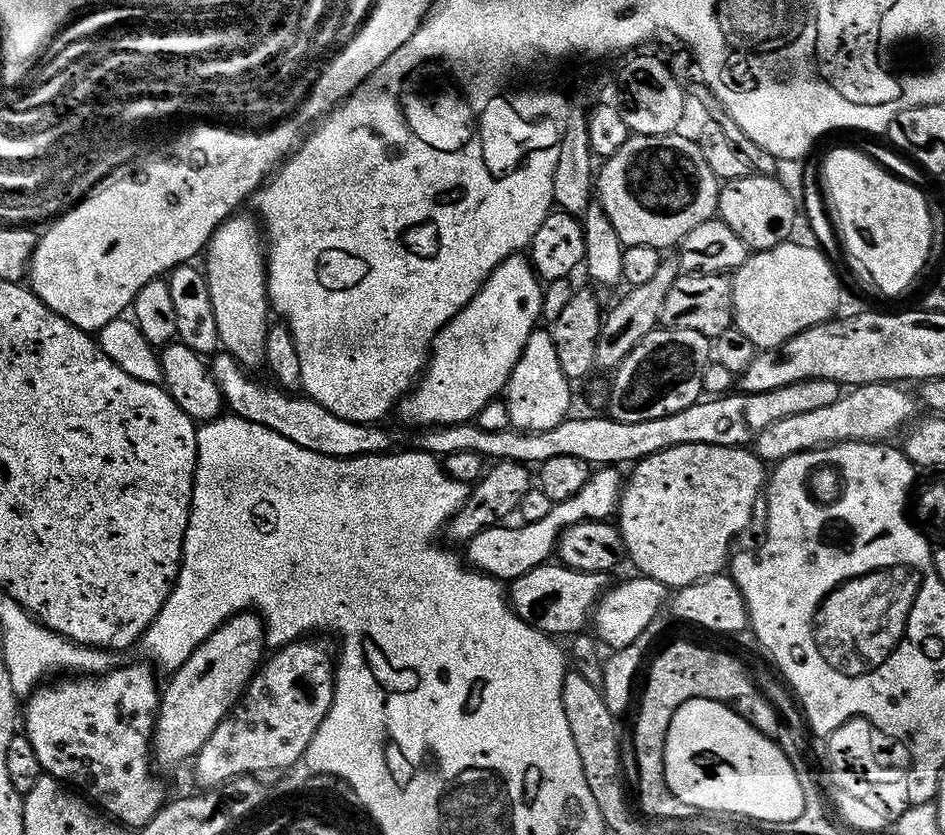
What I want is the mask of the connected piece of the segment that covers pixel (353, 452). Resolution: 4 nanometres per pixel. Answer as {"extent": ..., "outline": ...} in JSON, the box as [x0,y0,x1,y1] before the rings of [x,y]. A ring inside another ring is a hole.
{"extent":[210,355,392,458],"outline":[[[213,355],[210,367],[214,382],[220,387],[220,395],[224,397],[225,405],[235,415],[241,416],[243,420],[266,426],[282,434],[282,438],[290,438],[290,442],[306,450],[314,450],[318,454],[327,456],[347,458],[349,456],[375,456],[387,453],[391,449],[388,447],[392,444],[392,436],[386,429],[380,428],[384,426],[379,423],[359,424],[343,420],[336,414],[330,414],[326,406],[314,402],[308,396],[289,394],[285,389],[273,386],[271,383],[268,383],[269,385],[255,384],[254,381],[248,380],[249,373],[230,355]]]}

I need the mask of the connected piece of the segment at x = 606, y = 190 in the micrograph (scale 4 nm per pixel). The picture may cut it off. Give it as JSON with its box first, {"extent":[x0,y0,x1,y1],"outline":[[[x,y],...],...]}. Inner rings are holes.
{"extent":[594,134,721,250],"outline":[[[635,134],[629,135],[626,142],[622,142],[622,146],[618,146],[618,150],[613,156],[607,157],[603,161],[604,164],[599,165],[598,171],[594,176],[594,192],[598,195],[598,202],[604,208],[606,218],[610,218],[610,226],[614,226],[614,231],[618,233],[618,238],[626,246],[654,246],[661,250],[668,250],[671,246],[679,245],[680,239],[686,234],[690,234],[690,230],[694,230],[694,226],[698,226],[702,222],[713,219],[717,215],[716,203],[720,197],[721,181],[714,174],[714,170],[710,170],[708,163],[702,159],[701,153],[698,151],[697,145],[692,144],[686,137],[681,134],[669,134],[667,136],[637,136]]]}

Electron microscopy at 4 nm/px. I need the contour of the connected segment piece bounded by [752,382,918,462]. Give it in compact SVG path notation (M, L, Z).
M892 382L849 387L840 395L838 402L830 402L830 406L806 410L806 414L790 414L790 418L778 418L778 422L770 422L770 426L766 426L755 437L752 450L761 460L775 462L792 453L842 440L883 441L916 412L917 397L913 393L912 397L900 388L903 387Z

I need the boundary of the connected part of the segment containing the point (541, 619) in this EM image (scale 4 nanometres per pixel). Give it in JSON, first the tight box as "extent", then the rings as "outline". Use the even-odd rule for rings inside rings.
{"extent":[506,562,606,638],"outline":[[[545,562],[511,581],[506,595],[516,615],[540,631],[561,638],[560,636],[579,633],[583,629],[580,627],[589,623],[596,601],[606,591],[604,580],[606,576],[603,572],[583,572],[567,568],[559,562]]]}

